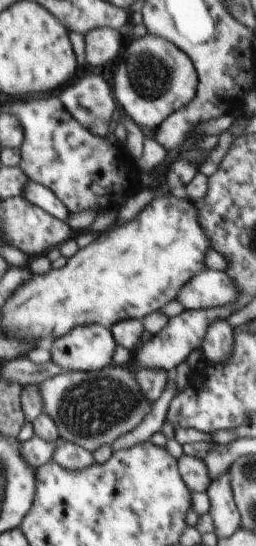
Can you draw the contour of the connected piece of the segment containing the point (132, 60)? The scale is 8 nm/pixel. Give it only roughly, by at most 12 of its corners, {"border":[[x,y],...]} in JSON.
{"border":[[146,34],[114,74],[118,107],[152,130],[196,96],[192,60]]}

